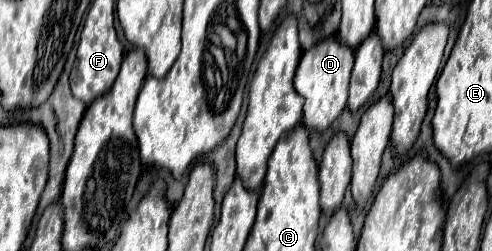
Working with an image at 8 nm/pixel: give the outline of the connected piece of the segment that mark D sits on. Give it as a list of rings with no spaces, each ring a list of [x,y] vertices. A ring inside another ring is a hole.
[[[327,38],[325,42],[319,42],[311,50],[303,52],[303,58],[295,74],[295,88],[305,98],[303,106],[305,128],[313,132],[325,132],[343,112],[343,108],[347,106],[351,68],[353,68],[353,50],[341,44],[339,38]]]

